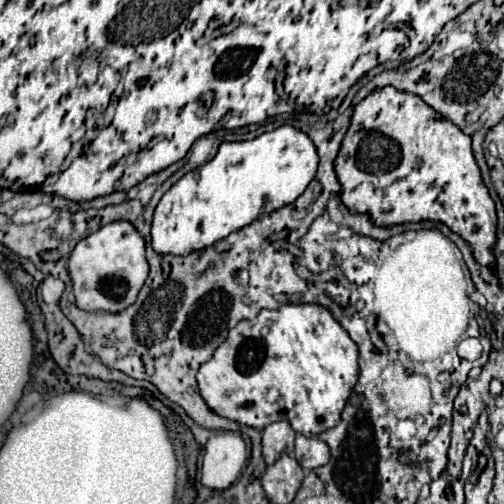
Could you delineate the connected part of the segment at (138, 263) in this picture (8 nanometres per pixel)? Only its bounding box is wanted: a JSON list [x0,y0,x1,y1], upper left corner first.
[68,221,148,313]

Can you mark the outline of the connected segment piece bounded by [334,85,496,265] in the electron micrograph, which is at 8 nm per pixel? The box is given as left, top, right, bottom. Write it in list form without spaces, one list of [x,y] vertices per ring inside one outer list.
[[[392,85],[374,89],[354,107],[334,163],[338,181],[344,189],[340,195],[342,203],[358,213],[370,213],[376,225],[418,223],[422,219],[442,221],[472,247],[474,259],[480,265],[494,265],[490,249],[496,243],[496,209],[480,177],[470,143],[472,141],[466,133],[426,105],[422,97],[404,93]]]

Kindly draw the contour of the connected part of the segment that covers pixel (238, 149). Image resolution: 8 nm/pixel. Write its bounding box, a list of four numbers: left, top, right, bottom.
[152,125,318,255]

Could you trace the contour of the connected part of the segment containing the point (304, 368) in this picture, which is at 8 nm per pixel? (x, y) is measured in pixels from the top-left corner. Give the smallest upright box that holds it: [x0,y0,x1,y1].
[198,303,358,437]

